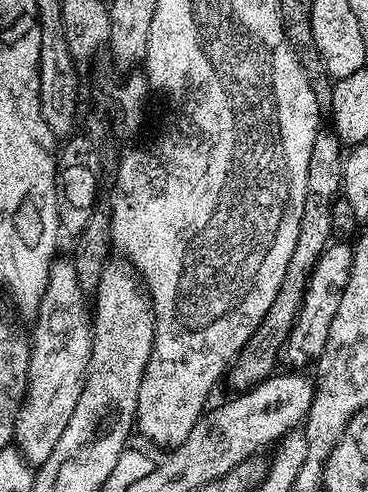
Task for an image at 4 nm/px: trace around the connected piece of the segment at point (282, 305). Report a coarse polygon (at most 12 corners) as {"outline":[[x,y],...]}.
{"outline":[[319,128],[300,235],[262,325],[228,382],[253,389],[279,368],[314,264],[335,236],[341,139]]}

